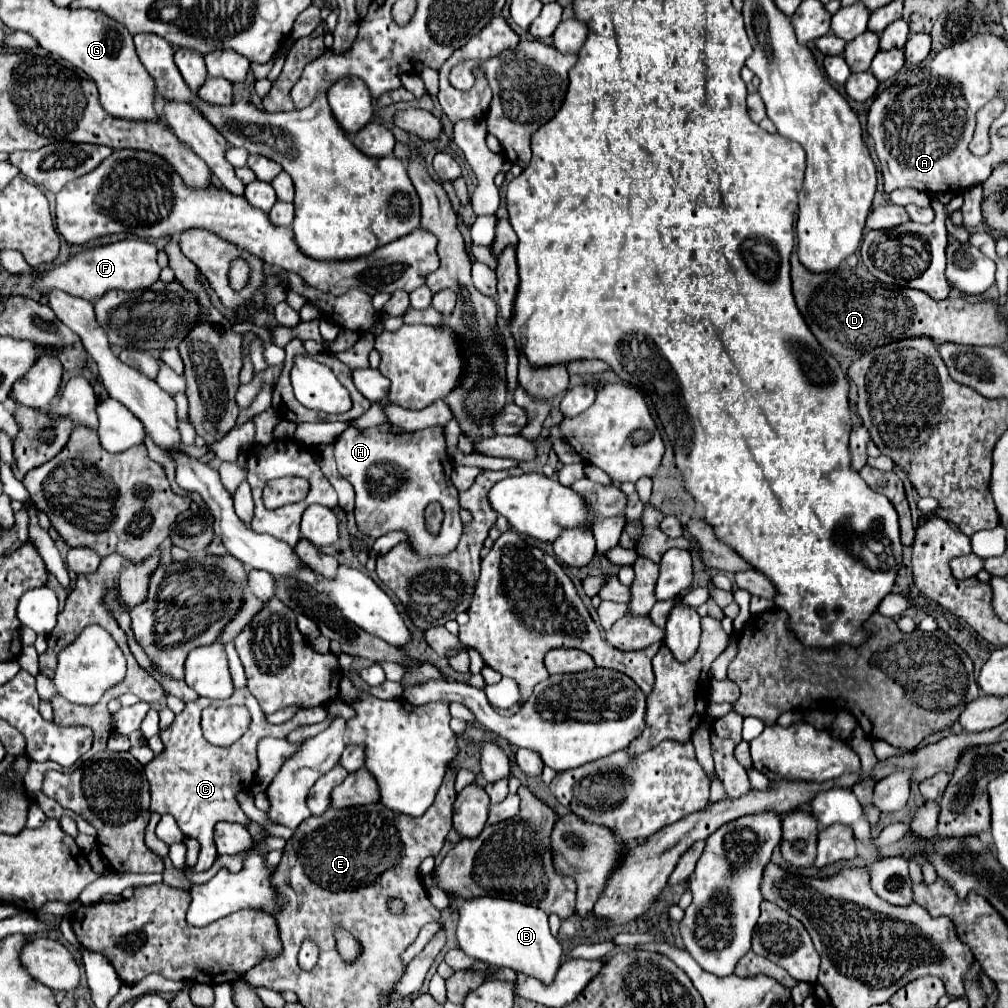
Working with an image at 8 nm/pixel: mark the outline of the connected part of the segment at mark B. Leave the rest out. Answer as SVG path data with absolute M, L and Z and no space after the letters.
M479 897L463 901L459 905L459 915L461 919L457 925L457 939L459 947L469 957L487 961L497 967L509 967L525 977L539 979L543 985L553 983L565 953L561 939L549 931L545 911L509 899Z

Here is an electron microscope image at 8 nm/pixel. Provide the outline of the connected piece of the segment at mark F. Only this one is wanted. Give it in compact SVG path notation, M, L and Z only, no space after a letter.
M125 239L113 245L85 249L65 265L45 269L41 283L37 285L41 291L47 289L63 289L73 297L81 297L87 301L97 301L107 289L121 289L121 291L137 291L147 289L159 279L161 267L157 263L157 247L155 243L143 239Z

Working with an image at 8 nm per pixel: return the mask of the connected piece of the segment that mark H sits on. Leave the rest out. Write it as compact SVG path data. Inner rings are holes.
M389 423L377 425L373 429L347 429L339 435L339 441L335 441L335 459L337 459L339 473L355 489L355 521L357 521L357 527L363 535L367 535L371 539L379 539L387 531L403 531L407 535L405 543L421 559L433 557L433 555L443 557L457 547L457 543L463 535L463 523L461 523L461 517L459 517L461 505L459 505L459 491L451 483L453 465L447 457L441 425L419 429L419 431L413 431L413 433L397 431L397 429L393 431L393 425L389 425ZM431 501L439 501L441 507L443 507L443 513L445 513L439 537L429 535L427 529L425 529L423 511Z

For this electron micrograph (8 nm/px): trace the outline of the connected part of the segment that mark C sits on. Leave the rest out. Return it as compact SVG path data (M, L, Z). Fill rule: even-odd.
M247 687L237 689L229 699L225 701L213 701L199 697L197 701L191 701L185 705L185 709L175 717L171 727L159 732L165 745L163 753L157 755L151 763L145 765L145 775L151 783L151 813L171 813L181 831L187 837L193 837L201 843L197 865L189 871L201 873L207 871L215 861L215 843L213 843L213 827L217 821L239 821L241 825L249 825L251 819L241 811L241 805L237 801L237 795L245 789L251 789L251 785L257 779L257 743L263 737L287 737L291 731L303 727L321 723L327 717L323 707L309 707L299 711L293 719L281 725L271 725L265 717L265 713L259 709L257 699L251 695ZM209 705L244 705L251 711L251 725L249 731L231 747L215 747L209 741L205 741L201 733L201 711Z

